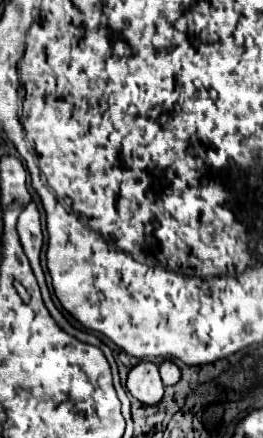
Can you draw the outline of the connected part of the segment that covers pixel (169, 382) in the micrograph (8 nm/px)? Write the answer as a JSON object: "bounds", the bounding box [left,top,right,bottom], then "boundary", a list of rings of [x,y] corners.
{"bounds":[159,360,181,386],"boundary":[[[165,360],[161,366],[159,366],[159,372],[161,372],[161,380],[165,386],[173,386],[179,382],[181,378],[181,370],[171,362],[171,360]]]}

